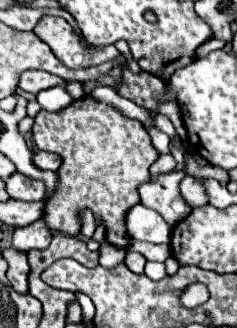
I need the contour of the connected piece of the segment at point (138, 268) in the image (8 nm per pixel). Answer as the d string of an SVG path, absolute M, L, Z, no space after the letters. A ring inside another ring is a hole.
M128 252L126 258L124 258L124 264L126 264L126 266L136 274L144 274L144 264L146 264L146 260L144 260L142 256ZM134 258L140 258L140 260L134 260Z

